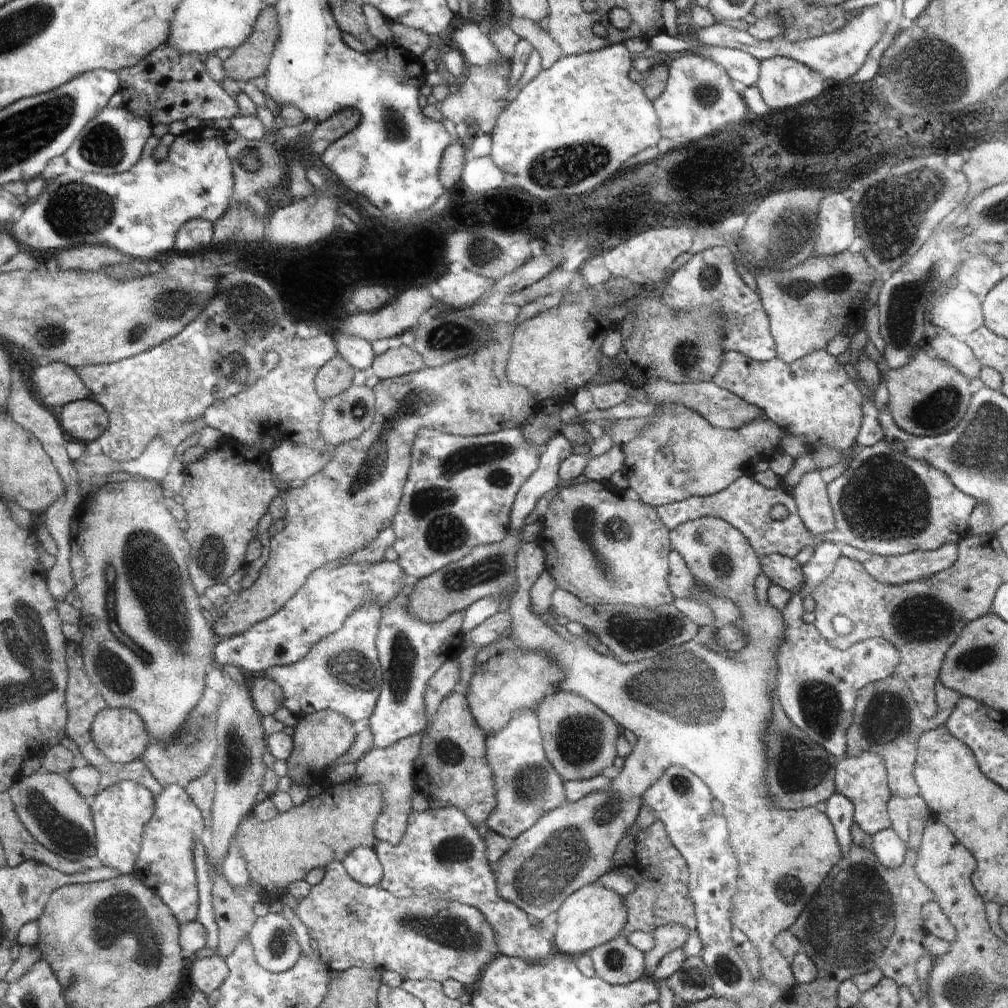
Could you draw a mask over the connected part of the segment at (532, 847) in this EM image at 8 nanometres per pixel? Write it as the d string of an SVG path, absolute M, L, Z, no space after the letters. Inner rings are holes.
M703 517L702 519L683 523L676 528L676 530L671 531L671 540L673 542L674 551L678 552L684 558L685 565L696 580L696 584L709 583L710 586L714 586L714 590L712 590L714 594L718 594L718 596L722 596L722 598L734 602L734 606L740 610L740 618L736 620L736 626L740 628L740 633L742 634L745 644L740 651L736 651L734 657L726 658L726 656L722 656L720 653L716 654L715 651L712 652L712 650L708 650L706 646L694 642L674 648L671 647L670 650L666 650L666 656L656 654L654 660L650 658L650 660L642 660L624 665L612 655L607 656L599 654L585 643L581 637L574 636L571 639L565 637L562 633L558 633L552 625L546 623L542 617L538 617L531 609L530 590L532 589L534 582L542 575L542 572L546 571L545 556L542 553L542 550L535 543L523 543L517 547L513 572L514 579L516 580L516 590L510 594L510 597L508 597L510 601L508 612L511 615L511 627L507 635L513 639L513 642L516 643L518 647L520 647L520 650L523 649L526 651L533 651L534 653L543 653L557 667L560 678L557 682L558 690L556 691L565 691L577 695L583 700L588 700L591 704L596 705L597 708L600 708L604 713L608 713L617 724L632 731L638 737L638 743L633 747L630 755L625 757L624 766L622 766L620 770L617 769L613 771L611 775L613 780L613 790L610 793L593 793L576 803L570 803L567 800L558 809L543 815L541 819L538 820L537 824L534 824L534 827L531 827L529 831L522 832L522 835L519 835L516 839L509 840L509 850L501 857L499 862L493 866L495 876L497 877L497 892L500 893L503 900L517 905L518 908L528 914L532 920L543 922L550 914L553 914L560 909L562 902L564 902L570 894L573 894L576 890L579 890L584 886L596 883L596 880L598 880L602 874L614 870L613 866L617 849L619 848L621 841L627 836L629 827L637 820L642 806L642 796L645 794L645 791L652 784L656 783L656 780L658 780L666 768L669 768L671 765L681 765L696 774L697 777L700 777L701 780L705 782L706 786L710 784L710 792L714 792L714 798L718 798L718 800L722 802L722 806L724 806L724 816L726 816L726 820L730 820L730 832L734 832L734 852L738 852L738 860L742 860L742 888L738 888L738 900L734 900L735 906L733 908L732 924L736 929L742 930L744 935L750 940L750 943L754 944L754 947L757 949L757 952L759 953L759 961L761 962L762 980L781 987L784 989L786 995L793 992L797 985L797 981L794 979L790 960L780 957L773 946L774 940L777 939L777 936L783 931L786 931L797 923L797 919L802 913L804 904L808 902L808 898L816 892L818 884L826 878L828 870L830 870L830 868L840 860L840 856L843 855L840 854L841 848L838 848L838 842L836 842L836 838L834 838L834 828L832 828L830 820L826 818L826 814L822 814L822 812L816 810L816 808L800 808L800 810L782 810L782 808L780 808L780 812L778 812L778 808L770 804L768 794L766 794L766 782L764 782L766 744L764 744L762 738L764 738L764 734L768 732L768 724L772 722L772 714L774 714L774 690L776 690L776 678L778 678L779 668L778 664L776 664L777 649L779 648L781 641L785 638L785 620L783 619L782 612L778 611L776 608L770 607L768 604L762 606L762 604L758 602L758 598L756 598L757 594L754 594L754 588L756 588L754 580L756 580L756 576L760 574L761 564L758 564L758 559L760 559L760 557L756 558L757 554L754 553L748 538L736 528L733 528L728 522L715 517ZM670 658L672 658L672 660L674 660L674 658L679 660L677 665L671 666L672 668L670 668L670 664L672 664ZM708 702L710 702L710 704L714 702L714 704L710 706L714 716L708 716L708 714L710 714L710 712L708 712Z

